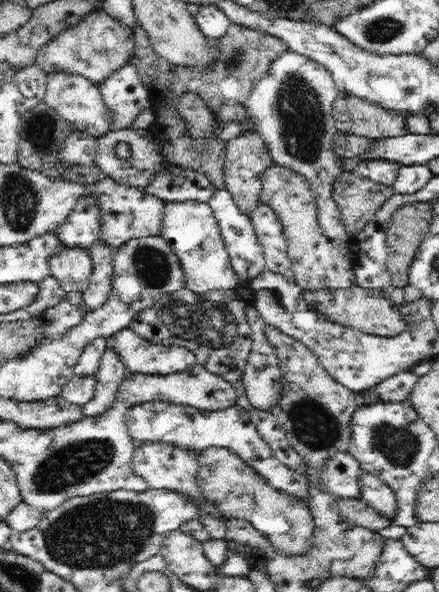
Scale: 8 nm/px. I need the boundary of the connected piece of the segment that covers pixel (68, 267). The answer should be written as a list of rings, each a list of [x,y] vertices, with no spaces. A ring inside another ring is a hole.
[[[68,248],[49,258],[50,275],[61,283],[65,292],[83,292],[93,276],[93,260],[87,249]]]

